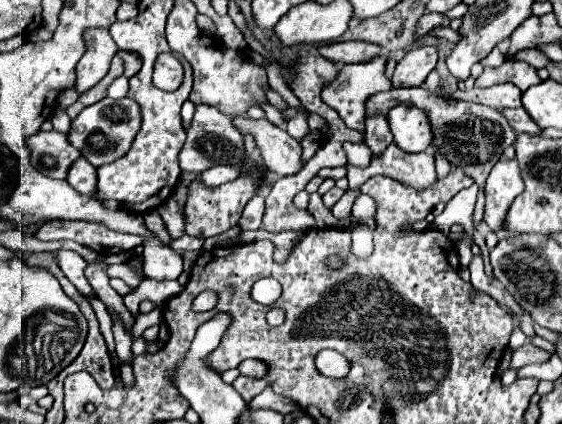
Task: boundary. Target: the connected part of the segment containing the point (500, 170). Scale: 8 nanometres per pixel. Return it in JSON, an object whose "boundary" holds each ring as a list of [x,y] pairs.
{"boundary":[[[499,160],[485,182],[485,216],[483,220],[497,234],[503,234],[503,220],[511,202],[525,190],[517,160]]]}

